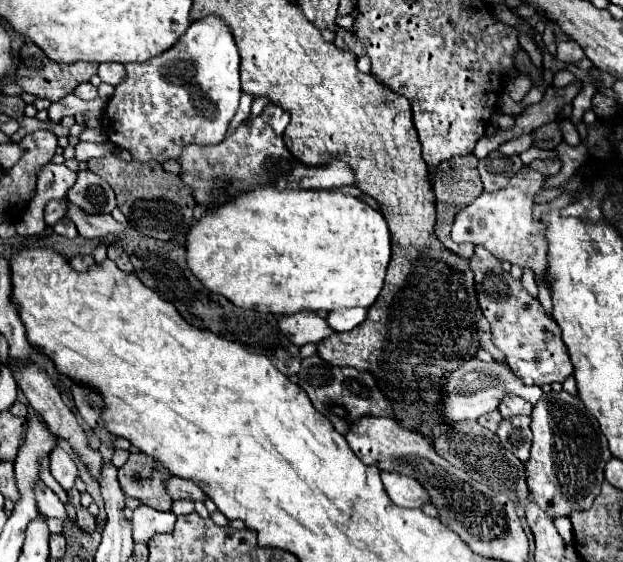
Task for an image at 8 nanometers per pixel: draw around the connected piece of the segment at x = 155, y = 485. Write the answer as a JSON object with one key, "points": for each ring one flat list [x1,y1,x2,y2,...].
{"points":[[133,452,129,460,119,468,119,484,123,492,163,512,171,510,173,506,173,498,167,494,165,488,165,482,171,476,173,474,165,470,163,464,155,462,143,452]]}

